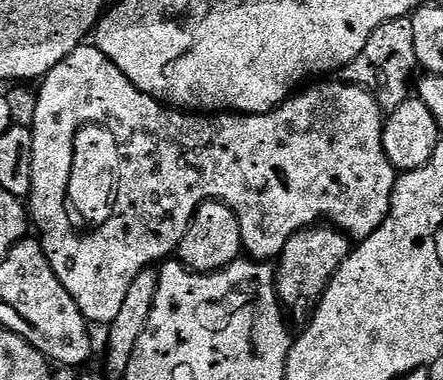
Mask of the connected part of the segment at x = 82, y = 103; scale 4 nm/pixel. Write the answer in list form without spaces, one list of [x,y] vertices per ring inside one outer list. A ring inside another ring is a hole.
[[[91,42],[83,43],[77,50],[73,50],[73,54],[69,54],[69,58],[57,62],[57,66],[53,66],[53,70],[49,70],[49,74],[44,76],[38,85],[39,97],[35,100],[35,117],[29,121],[31,137],[33,138],[33,182],[31,183],[31,195],[29,197],[29,220],[34,231],[35,228],[39,231],[37,239],[39,245],[43,248],[43,253],[53,270],[53,274],[57,274],[61,286],[65,286],[65,290],[69,290],[69,298],[73,298],[73,302],[77,302],[81,314],[88,322],[92,325],[109,326],[113,322],[113,318],[117,318],[117,313],[121,310],[121,302],[125,302],[125,294],[128,292],[133,278],[137,278],[137,274],[141,274],[141,270],[158,265],[160,262],[166,261],[172,254],[178,253],[179,243],[181,238],[185,238],[185,230],[189,230],[189,222],[193,218],[193,214],[206,200],[220,200],[222,204],[235,211],[237,222],[241,226],[243,252],[250,259],[264,262],[271,262],[279,257],[285,242],[289,242],[289,238],[293,238],[293,234],[297,234],[303,228],[318,225],[320,222],[326,222],[328,225],[338,228],[339,231],[347,233],[348,237],[355,242],[365,239],[366,236],[378,230],[381,222],[385,222],[385,218],[391,209],[391,195],[395,192],[397,179],[397,170],[389,162],[383,145],[385,112],[380,108],[374,93],[362,88],[361,85],[344,83],[339,78],[327,78],[307,87],[288,96],[284,104],[279,105],[271,112],[262,112],[256,116],[246,114],[196,114],[190,110],[180,110],[160,104],[149,94],[137,90],[137,86],[133,86],[133,82],[129,82],[129,78],[125,78],[125,74],[121,74],[121,70],[117,70],[117,66],[113,66],[113,62],[109,62],[109,58],[105,58],[105,54],[101,54],[101,50]],[[86,124],[100,124],[102,128],[107,128],[109,134],[113,134],[113,138],[119,140],[119,150],[125,163],[122,165],[121,179],[118,181],[117,191],[113,197],[110,220],[87,230],[91,232],[79,233],[75,229],[76,221],[69,211],[67,187],[73,166],[75,136]]]

